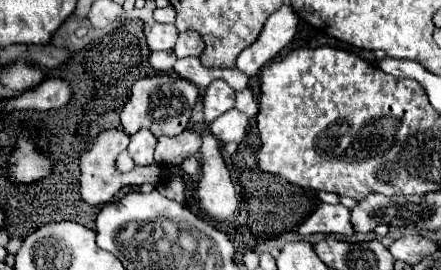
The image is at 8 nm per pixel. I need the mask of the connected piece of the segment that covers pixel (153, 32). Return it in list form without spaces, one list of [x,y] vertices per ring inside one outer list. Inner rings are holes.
[[[154,23],[148,33],[146,33],[148,47],[152,51],[162,51],[162,49],[174,49],[178,41],[178,29],[176,25],[164,25],[164,23]]]

